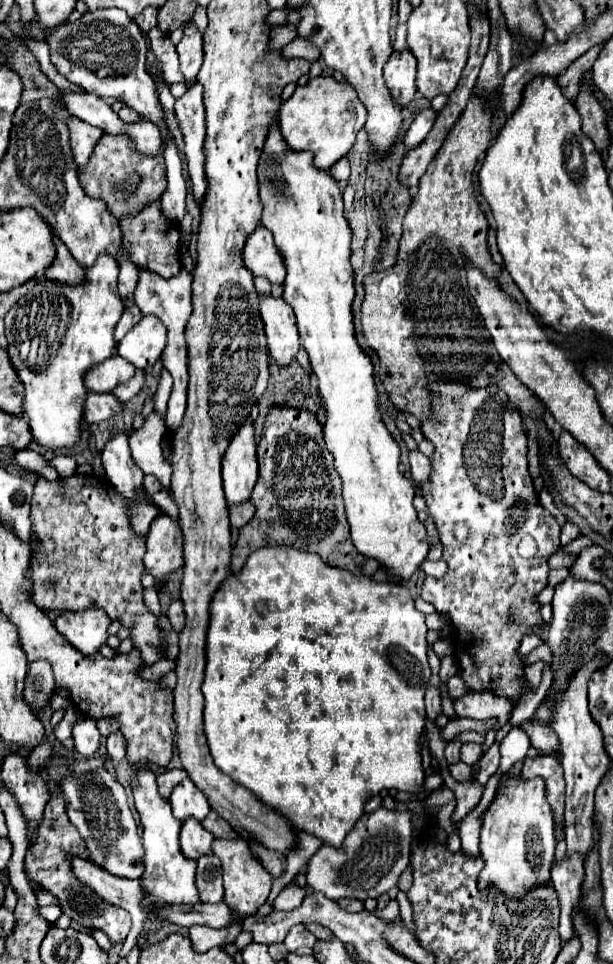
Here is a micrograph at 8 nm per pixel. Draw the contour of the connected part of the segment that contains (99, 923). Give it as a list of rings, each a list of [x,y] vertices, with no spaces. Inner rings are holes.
[[[56,788],[56,790],[52,790],[50,802],[46,804],[46,810],[42,816],[42,826],[38,826],[38,838],[28,846],[28,854],[26,854],[28,878],[38,882],[38,886],[42,890],[50,892],[58,900],[62,914],[66,914],[72,920],[72,924],[102,930],[104,934],[108,934],[108,938],[114,944],[124,942],[124,938],[132,926],[130,914],[126,914],[126,910],[122,910],[118,906],[110,906],[108,902],[102,902],[102,898],[98,898],[98,894],[94,894],[94,890],[88,890],[88,886],[82,886],[82,882],[78,882],[78,878],[74,878],[70,858],[90,860],[90,852],[86,850],[86,842],[82,842],[82,836],[78,834],[78,830],[68,820],[66,800],[62,798],[62,790]]]

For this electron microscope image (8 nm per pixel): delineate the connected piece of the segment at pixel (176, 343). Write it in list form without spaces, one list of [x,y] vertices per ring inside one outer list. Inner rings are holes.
[[[182,268],[174,278],[160,278],[158,274],[152,274],[148,270],[140,270],[140,278],[138,278],[138,288],[136,288],[136,304],[140,308],[142,314],[154,314],[158,316],[164,326],[168,328],[168,344],[164,348],[162,354],[162,364],[164,368],[172,374],[174,378],[174,388],[172,388],[172,396],[168,400],[168,410],[166,410],[166,426],[168,430],[176,432],[178,426],[182,424],[184,412],[186,412],[186,390],[188,390],[188,364],[187,364],[187,345],[185,341],[185,328],[192,314],[192,304],[190,304],[190,296],[192,296],[192,274]]]

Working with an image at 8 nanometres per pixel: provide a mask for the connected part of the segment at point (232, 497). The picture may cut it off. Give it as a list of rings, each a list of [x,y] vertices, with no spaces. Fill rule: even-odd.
[[[244,422],[222,456],[222,480],[228,504],[250,498],[258,478],[256,442],[252,422]]]

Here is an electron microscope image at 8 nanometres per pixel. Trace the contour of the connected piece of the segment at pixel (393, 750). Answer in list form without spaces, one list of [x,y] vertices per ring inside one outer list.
[[[260,548],[252,552],[240,574],[228,574],[214,592],[210,602],[210,626],[206,634],[206,678],[204,694],[204,734],[210,746],[214,764],[234,782],[254,792],[266,806],[286,814],[292,826],[306,830],[326,844],[340,848],[354,822],[362,816],[364,804],[382,788],[396,788],[418,794],[424,784],[424,770],[420,762],[418,738],[424,730],[424,688],[430,678],[426,660],[426,624],[424,614],[414,608],[414,600],[404,584],[376,582],[370,576],[354,576],[348,570],[326,566],[318,554],[294,548]]]

